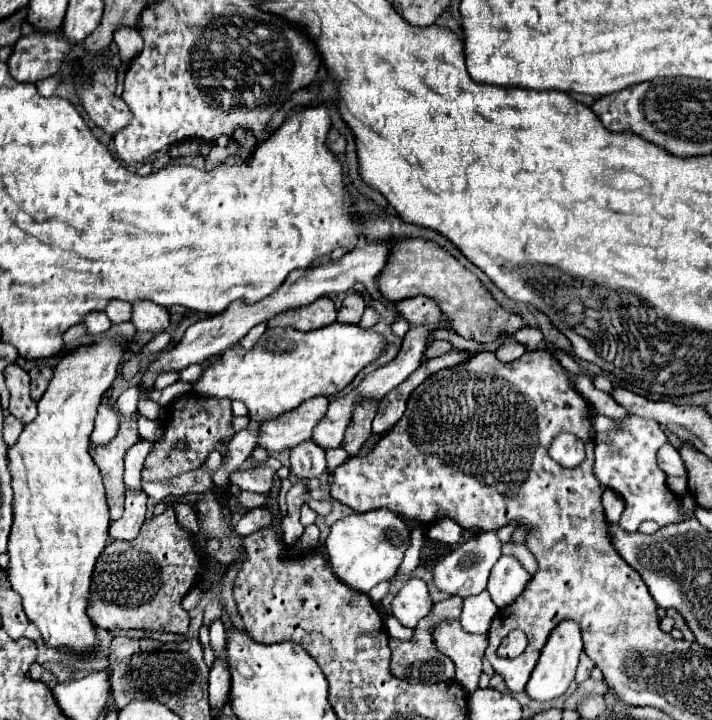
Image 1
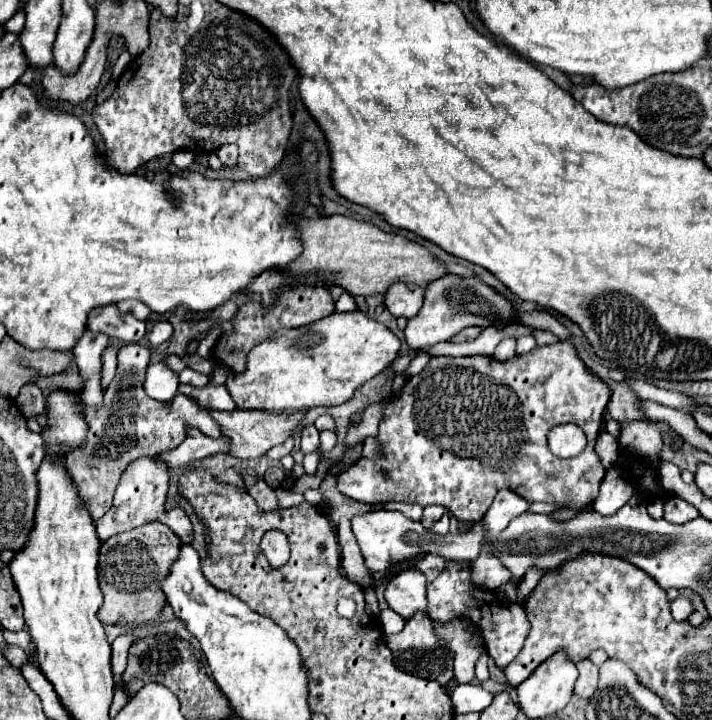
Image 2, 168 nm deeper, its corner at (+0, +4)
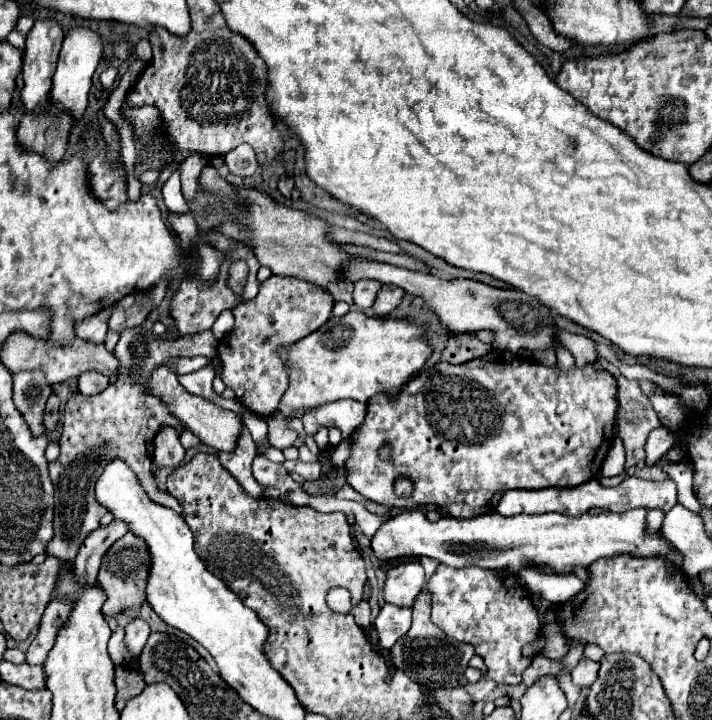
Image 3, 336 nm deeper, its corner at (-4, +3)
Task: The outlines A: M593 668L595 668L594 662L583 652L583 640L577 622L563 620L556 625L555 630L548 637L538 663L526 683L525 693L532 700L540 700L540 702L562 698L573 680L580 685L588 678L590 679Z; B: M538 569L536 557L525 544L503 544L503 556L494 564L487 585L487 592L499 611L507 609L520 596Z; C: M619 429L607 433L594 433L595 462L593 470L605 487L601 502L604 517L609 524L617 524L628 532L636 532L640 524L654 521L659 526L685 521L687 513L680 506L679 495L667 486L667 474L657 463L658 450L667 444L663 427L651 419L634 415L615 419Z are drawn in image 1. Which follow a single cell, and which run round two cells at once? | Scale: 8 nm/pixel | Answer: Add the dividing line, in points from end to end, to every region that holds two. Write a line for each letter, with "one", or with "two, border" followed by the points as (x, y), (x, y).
A: two, border (582, 650), (574, 673), (575, 679)
B: two, border (503, 555), (513, 554), (531, 576)
C: two, border (605, 488), (608, 487), (613, 490), (623, 499), (624, 507), (619, 522)

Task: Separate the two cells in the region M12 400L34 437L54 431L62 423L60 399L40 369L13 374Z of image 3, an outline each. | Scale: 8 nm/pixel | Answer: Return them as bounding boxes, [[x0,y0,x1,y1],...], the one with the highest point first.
[[13,369,53,437],[44,394,62,431]]

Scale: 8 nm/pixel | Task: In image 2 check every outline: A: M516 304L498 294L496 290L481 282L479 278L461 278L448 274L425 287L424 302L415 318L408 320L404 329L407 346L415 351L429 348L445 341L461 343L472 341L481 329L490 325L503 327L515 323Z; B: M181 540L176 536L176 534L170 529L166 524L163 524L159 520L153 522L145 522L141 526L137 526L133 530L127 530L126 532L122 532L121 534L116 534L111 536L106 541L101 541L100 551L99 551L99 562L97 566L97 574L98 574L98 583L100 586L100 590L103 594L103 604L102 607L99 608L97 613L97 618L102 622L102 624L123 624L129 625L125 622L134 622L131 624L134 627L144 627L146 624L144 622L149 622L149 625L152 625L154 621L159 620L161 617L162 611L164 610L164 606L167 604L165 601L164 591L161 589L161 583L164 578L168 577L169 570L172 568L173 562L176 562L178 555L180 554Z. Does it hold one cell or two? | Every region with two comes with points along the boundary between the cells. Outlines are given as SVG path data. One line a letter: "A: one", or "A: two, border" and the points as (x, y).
A: two, border (480, 329), (475, 325), (469, 325), (456, 333), (451, 340)
B: one

